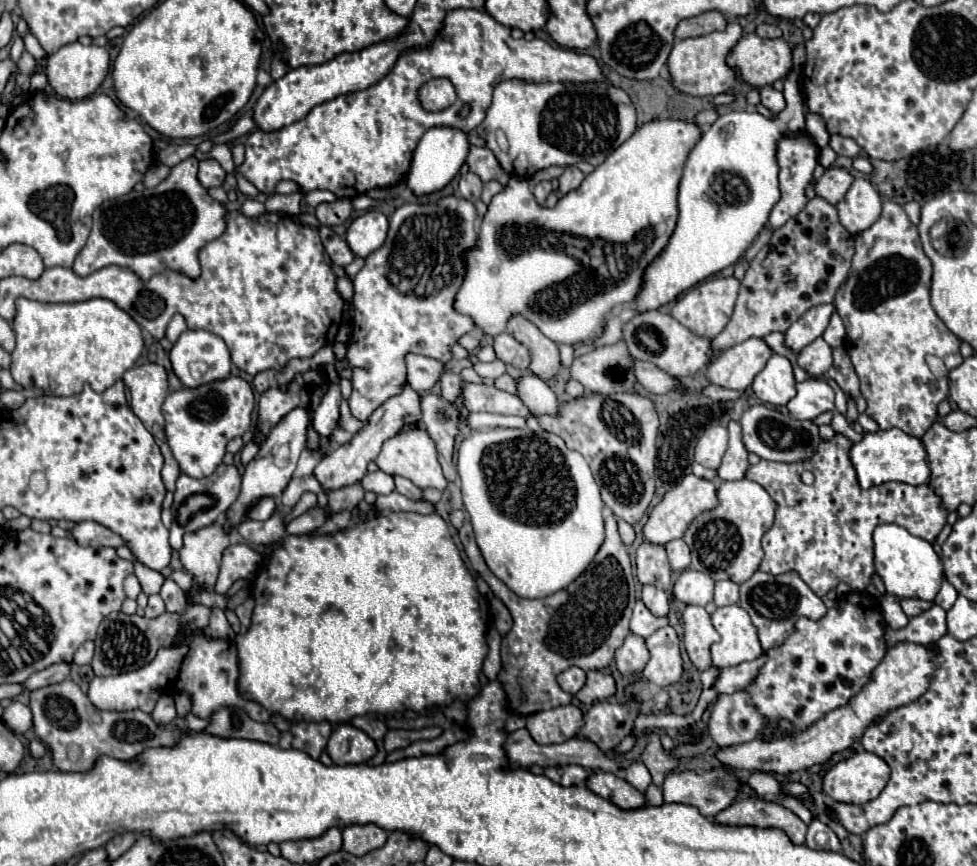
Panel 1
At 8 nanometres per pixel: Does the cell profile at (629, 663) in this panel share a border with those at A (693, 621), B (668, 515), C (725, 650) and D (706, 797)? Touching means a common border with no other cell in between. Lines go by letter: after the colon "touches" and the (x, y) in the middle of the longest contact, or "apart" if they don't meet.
A: apart
B: apart
C: apart
D: apart

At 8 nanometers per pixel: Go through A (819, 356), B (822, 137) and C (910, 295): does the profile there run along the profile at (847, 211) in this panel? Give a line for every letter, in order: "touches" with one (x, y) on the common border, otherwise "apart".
A: apart
B: apart
C: touches (873, 222)

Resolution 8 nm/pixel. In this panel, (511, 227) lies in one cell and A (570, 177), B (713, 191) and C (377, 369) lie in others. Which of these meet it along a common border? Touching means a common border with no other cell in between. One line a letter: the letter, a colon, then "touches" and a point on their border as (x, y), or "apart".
A: touches (576, 187)
B: touches (653, 260)
C: touches (460, 286)

